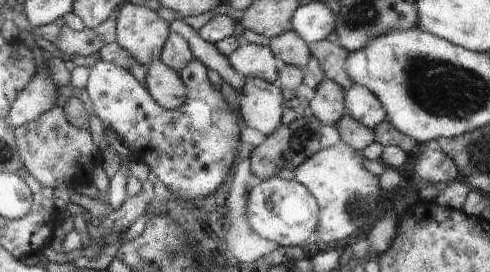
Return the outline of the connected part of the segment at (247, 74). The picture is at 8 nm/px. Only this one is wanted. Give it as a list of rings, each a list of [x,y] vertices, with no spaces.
[[[249,43],[240,45],[228,61],[235,71],[246,79],[258,78],[274,83],[278,79],[278,64],[275,53],[268,46]]]

